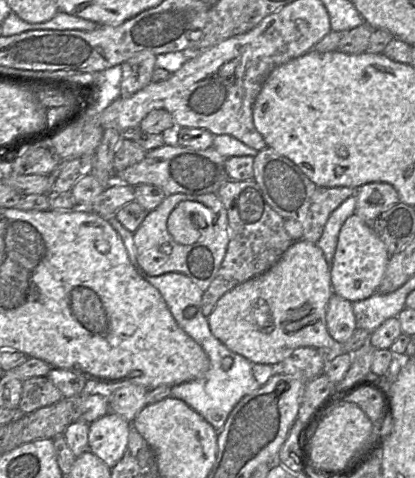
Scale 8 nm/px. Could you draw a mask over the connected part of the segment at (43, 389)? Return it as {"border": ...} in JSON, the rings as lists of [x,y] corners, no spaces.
{"border":[[[46,376],[26,379],[22,383],[22,394],[19,402],[20,415],[26,415],[50,406],[62,398],[61,392]]]}

